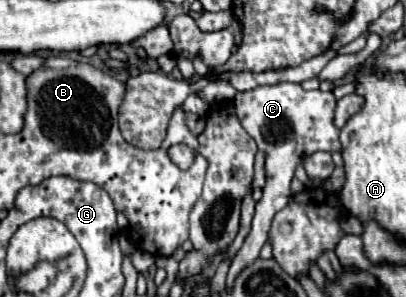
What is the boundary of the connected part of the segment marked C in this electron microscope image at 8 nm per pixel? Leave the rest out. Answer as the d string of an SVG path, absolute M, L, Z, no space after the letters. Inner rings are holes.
M279 83L271 87L255 87L245 93L237 93L233 99L235 113L243 125L243 129L255 139L257 147L267 153L265 161L265 171L267 171L267 185L263 187L263 199L255 207L251 231L235 255L227 281L235 279L247 263L253 263L259 257L259 251L263 243L269 237L269 229L273 223L275 213L287 207L291 199L291 189L289 183L293 179L295 167L311 153L315 151L341 151L339 145L339 129L333 125L333 109L335 109L335 97L331 91L305 91L297 83Z

